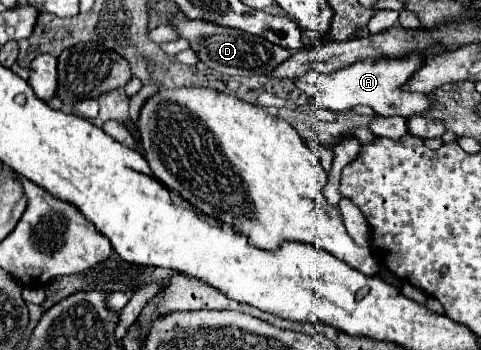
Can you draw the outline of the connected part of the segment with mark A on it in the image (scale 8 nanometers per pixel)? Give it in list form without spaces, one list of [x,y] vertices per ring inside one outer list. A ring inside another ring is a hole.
[[[411,56],[411,60],[359,60],[333,74],[307,72],[295,80],[295,86],[309,94],[317,104],[333,112],[345,112],[359,104],[371,106],[379,116],[403,116],[411,118],[433,106],[431,96],[415,96],[415,92],[399,92],[399,88],[411,78],[411,72],[423,64],[421,56]]]

